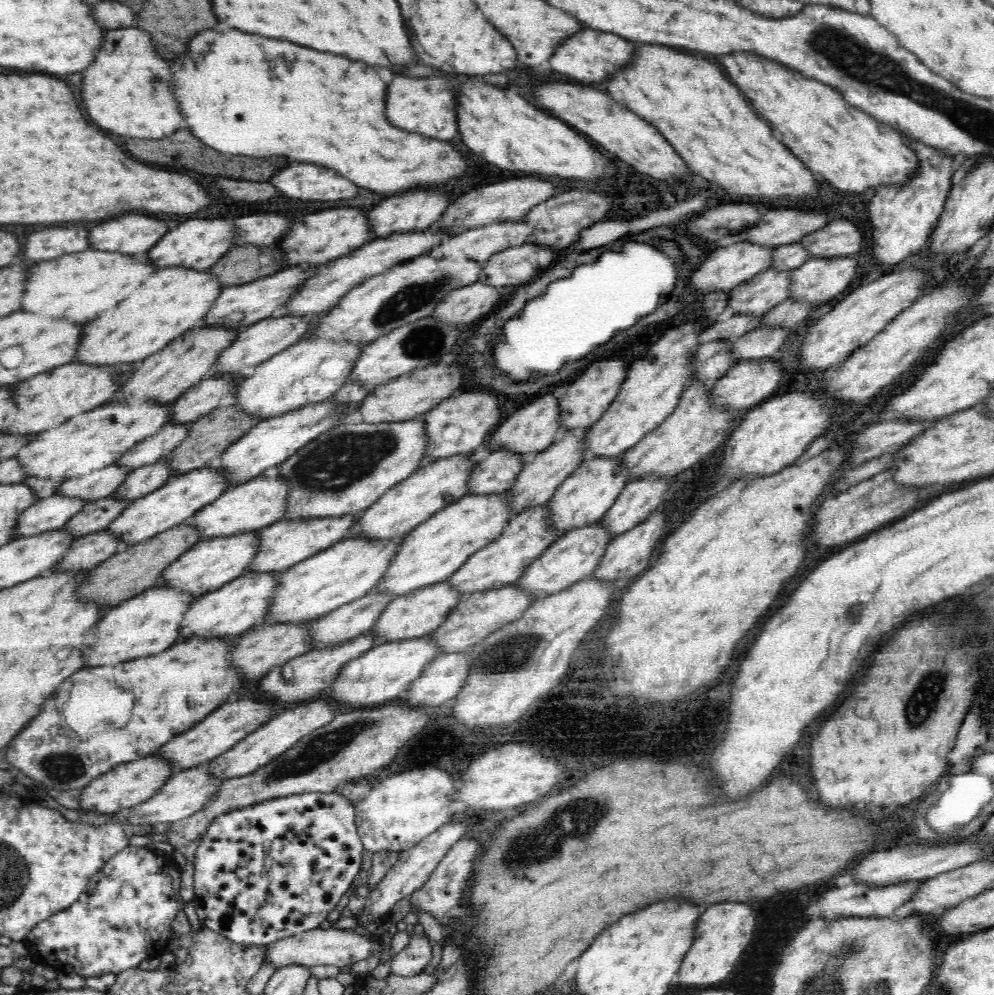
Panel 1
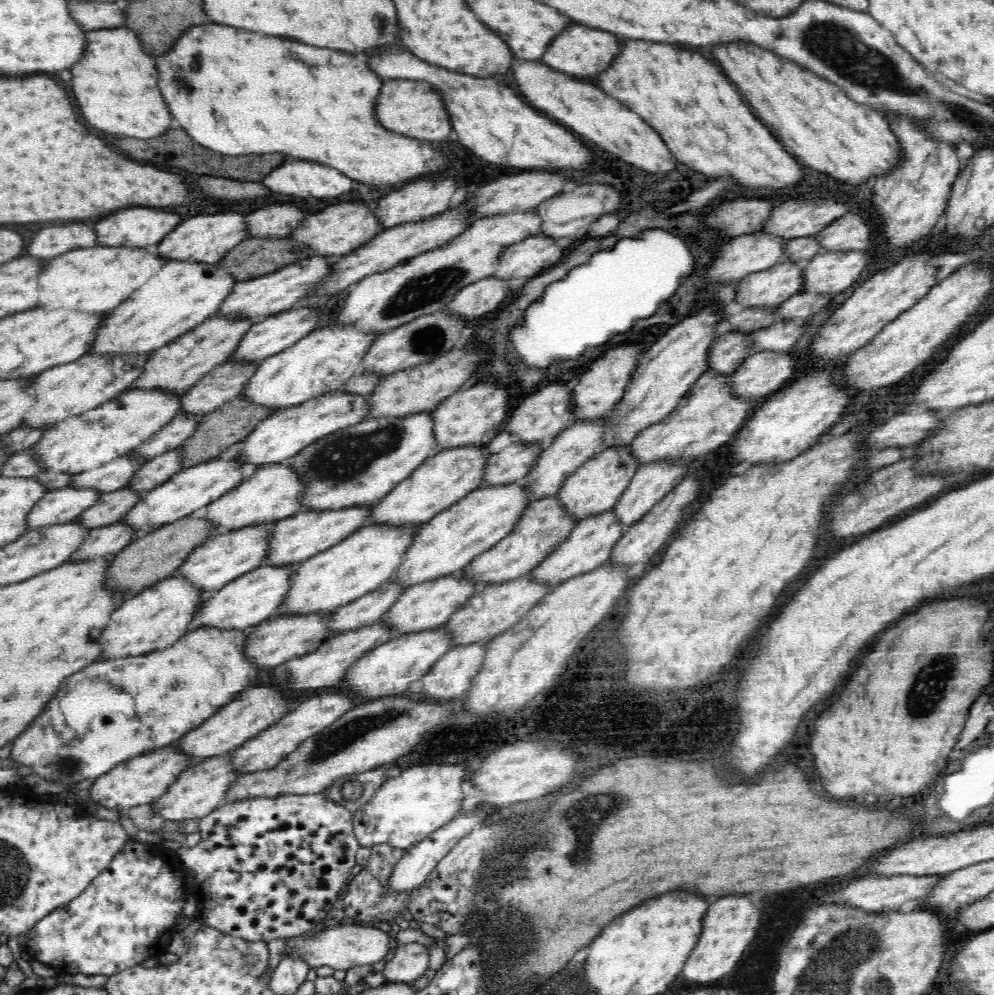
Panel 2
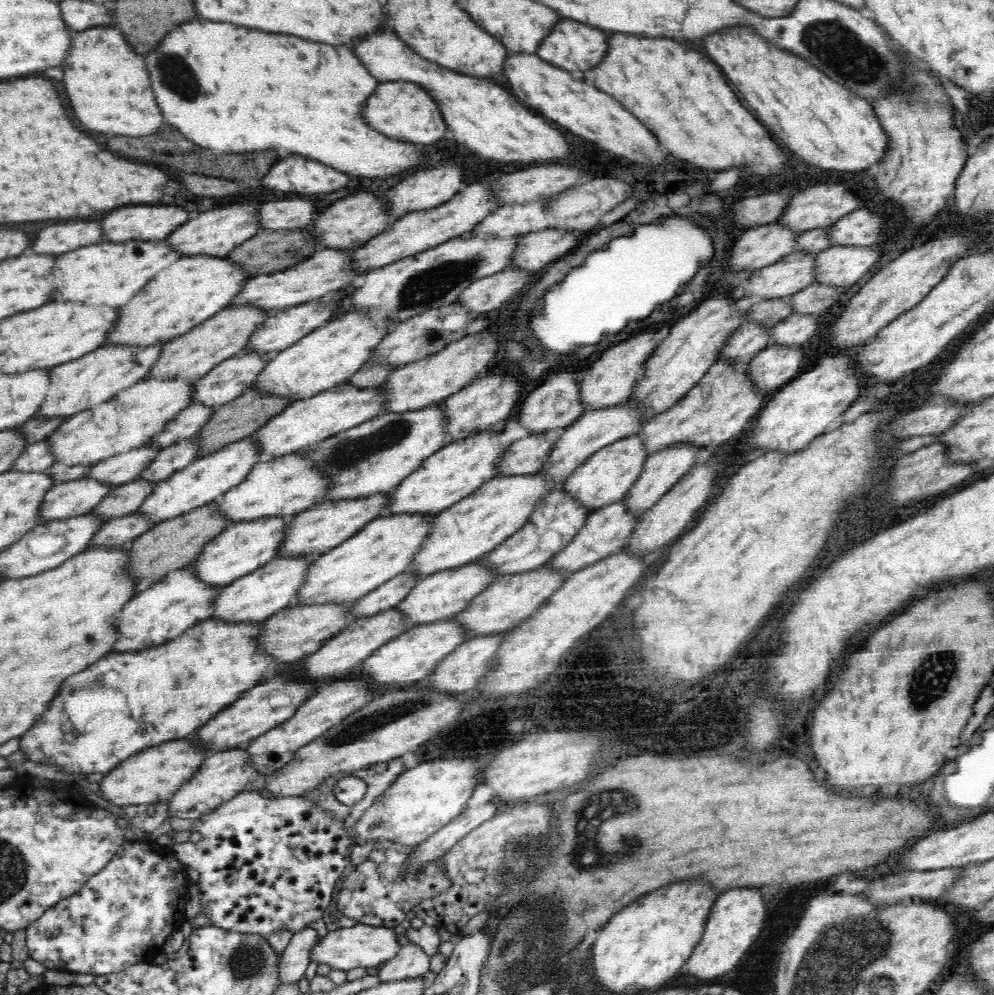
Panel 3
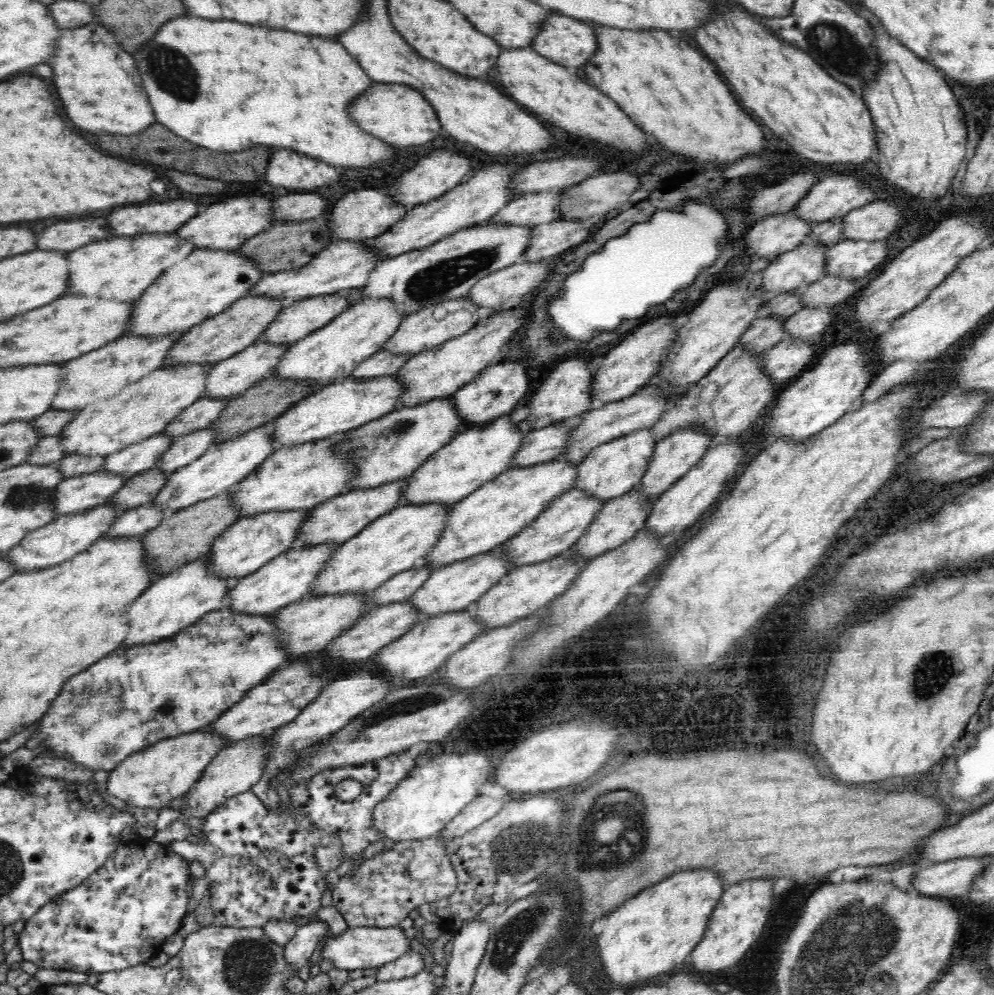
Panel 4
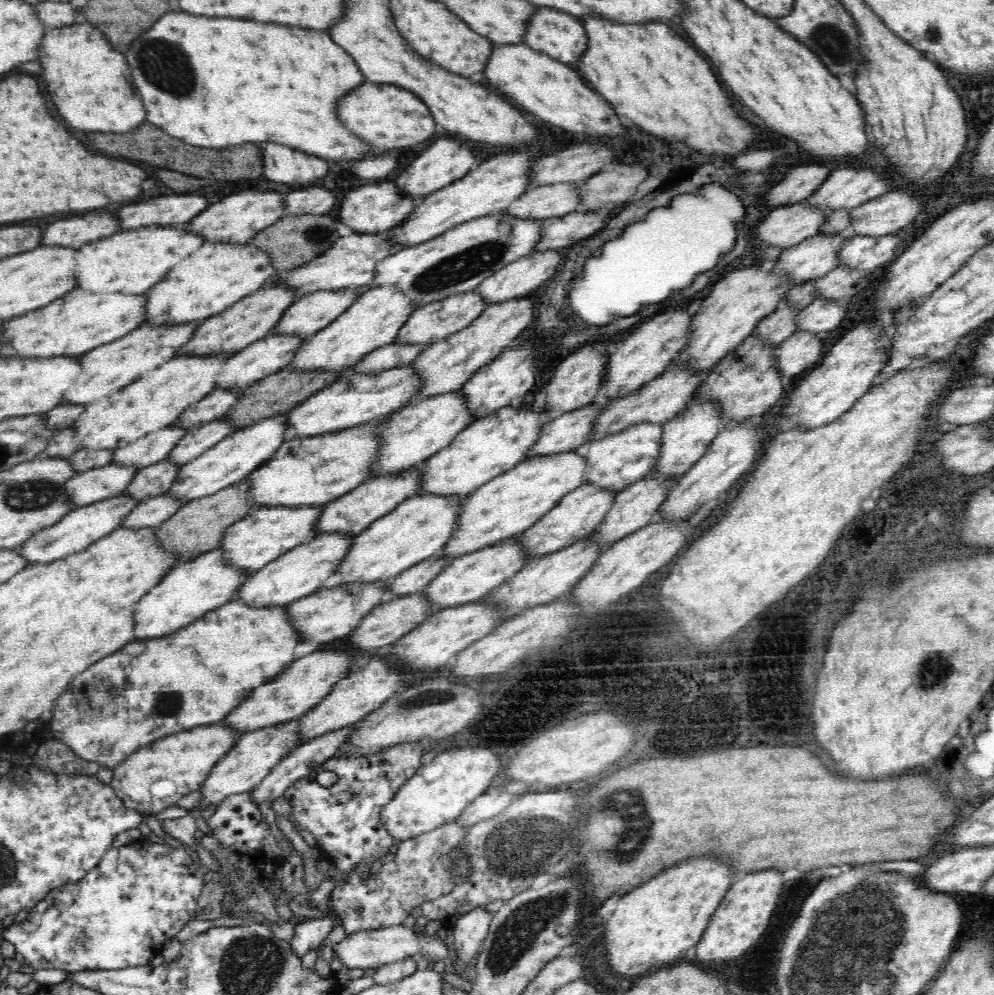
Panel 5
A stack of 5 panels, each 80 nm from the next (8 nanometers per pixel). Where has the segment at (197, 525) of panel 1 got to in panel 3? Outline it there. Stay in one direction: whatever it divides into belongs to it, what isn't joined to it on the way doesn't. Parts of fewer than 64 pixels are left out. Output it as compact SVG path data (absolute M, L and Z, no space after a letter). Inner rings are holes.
M289 454L272 460L259 460L245 476L244 482L233 486L215 502L216 511L220 513L222 520L226 521L226 524L235 525L257 521L262 517L292 517L309 509L316 502L316 498L324 494L324 481L316 469L312 469L304 459L296 455L298 454Z

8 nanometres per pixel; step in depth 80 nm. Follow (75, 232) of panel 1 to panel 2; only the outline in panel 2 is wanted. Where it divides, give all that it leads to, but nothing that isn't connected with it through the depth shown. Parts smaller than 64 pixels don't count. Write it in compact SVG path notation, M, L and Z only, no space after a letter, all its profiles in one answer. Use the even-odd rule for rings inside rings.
M68 224L60 228L42 228L28 244L28 256L32 258L56 258L70 250L94 246L94 230L80 224Z

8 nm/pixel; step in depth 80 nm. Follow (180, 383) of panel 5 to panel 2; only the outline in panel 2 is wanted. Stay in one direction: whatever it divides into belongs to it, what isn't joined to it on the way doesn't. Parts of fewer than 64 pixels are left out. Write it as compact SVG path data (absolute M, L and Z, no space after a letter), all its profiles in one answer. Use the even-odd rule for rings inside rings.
M127 389L98 408L65 418L58 426L50 427L27 452L38 472L70 476L88 473L128 454L140 442L162 430L179 413L178 402L179 397Z

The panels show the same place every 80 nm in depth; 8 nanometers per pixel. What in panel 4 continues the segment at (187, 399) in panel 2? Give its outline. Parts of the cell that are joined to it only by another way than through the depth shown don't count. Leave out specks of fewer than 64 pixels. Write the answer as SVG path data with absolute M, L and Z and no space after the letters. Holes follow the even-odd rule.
M258 344L250 345L242 352L235 354L233 357L217 362L208 372L204 380L204 390L202 397L216 399L218 401L228 402L237 396L240 396L246 389L250 388L270 372L270 368L278 362L287 348L284 346Z

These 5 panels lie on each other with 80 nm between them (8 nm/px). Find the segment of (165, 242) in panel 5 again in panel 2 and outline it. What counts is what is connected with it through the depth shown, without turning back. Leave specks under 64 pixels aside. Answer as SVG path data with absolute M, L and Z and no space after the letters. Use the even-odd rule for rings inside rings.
M96 246L90 250L74 250L42 266L34 308L44 308L48 312L106 312L122 304L134 290L138 290L138 286L150 280L162 267L162 261L158 260L158 256L154 258L150 249L102 250Z

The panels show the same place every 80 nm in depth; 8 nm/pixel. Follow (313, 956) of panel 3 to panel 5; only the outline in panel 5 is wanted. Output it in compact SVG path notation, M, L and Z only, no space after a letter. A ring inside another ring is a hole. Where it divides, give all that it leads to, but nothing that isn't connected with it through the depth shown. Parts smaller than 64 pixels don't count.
M405 925L389 926L380 929L362 929L350 932L346 937L336 944L332 945L332 954L350 970L354 968L380 968L389 962L396 962L396 960L402 960L402 958L408 958L408 956L423 956L428 960L442 960L447 955L447 947L444 941L440 940L437 936L428 937L425 936L423 931L423 937L418 937L412 928L406 927Z

